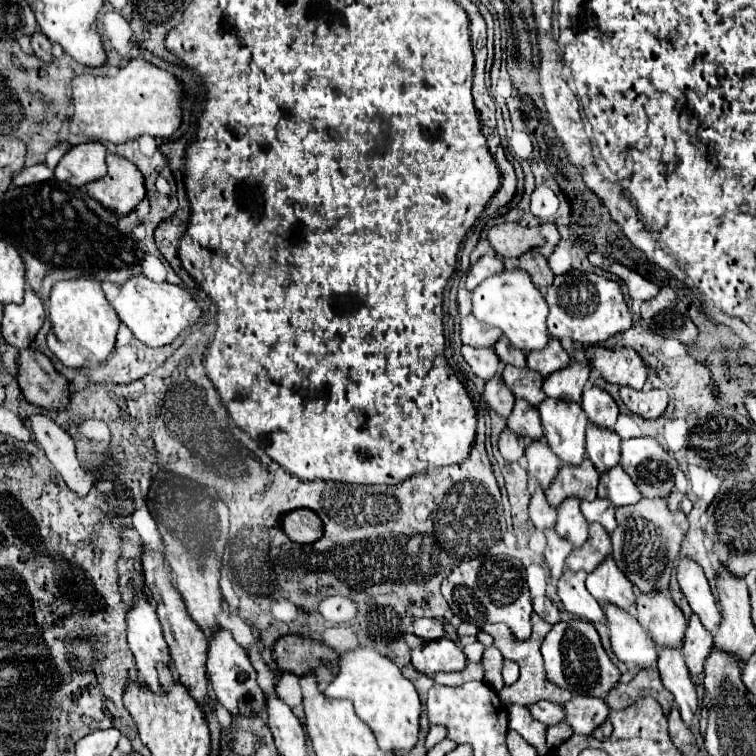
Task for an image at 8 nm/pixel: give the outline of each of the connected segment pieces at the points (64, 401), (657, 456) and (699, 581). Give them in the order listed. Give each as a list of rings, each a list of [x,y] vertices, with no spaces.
[[[26,348],[18,360],[18,384],[26,400],[44,410],[64,410],[70,404],[70,382],[58,374],[48,356]]]
[[[652,438],[622,440],[622,468],[632,476],[642,496],[668,496],[674,488],[676,460]]]
[[[680,558],[678,568],[676,568],[676,576],[678,576],[680,590],[686,596],[694,614],[698,614],[702,624],[710,632],[714,632],[722,620],[722,614],[718,608],[718,600],[714,598],[710,584],[702,572],[702,566],[698,566],[690,558]]]

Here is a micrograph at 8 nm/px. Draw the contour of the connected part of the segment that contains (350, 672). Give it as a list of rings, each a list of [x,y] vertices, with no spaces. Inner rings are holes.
[[[356,648],[340,654],[340,672],[324,690],[328,698],[352,700],[356,716],[374,732],[380,750],[398,752],[412,750],[420,734],[422,704],[410,680],[402,676],[398,666],[372,648]],[[342,674],[342,676],[340,676]]]

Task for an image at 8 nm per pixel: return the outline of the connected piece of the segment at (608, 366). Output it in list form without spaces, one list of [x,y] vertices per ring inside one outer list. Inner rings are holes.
[[[586,348],[586,356],[594,368],[600,370],[606,382],[618,386],[632,386],[634,390],[642,390],[646,382],[646,362],[634,348]]]

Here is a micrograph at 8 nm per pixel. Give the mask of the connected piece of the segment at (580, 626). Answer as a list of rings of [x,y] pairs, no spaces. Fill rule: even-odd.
[[[588,620],[558,622],[542,642],[542,656],[546,680],[570,690],[574,696],[604,698],[620,680],[620,670],[608,658],[594,624]]]

